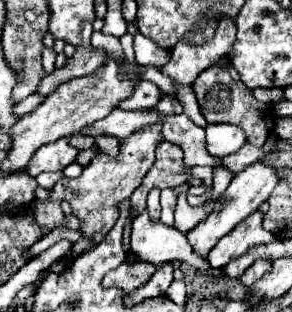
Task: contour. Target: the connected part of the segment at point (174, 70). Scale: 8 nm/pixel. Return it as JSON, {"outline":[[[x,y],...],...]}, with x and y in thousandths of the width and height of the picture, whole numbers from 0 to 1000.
{"outline":[[[757,58],[729,128],[702,135],[695,147],[647,147],[640,135],[606,141],[586,160],[586,192],[558,212],[551,231],[572,237],[592,263],[654,276],[682,244],[682,231],[716,218],[729,199],[743,199],[791,160],[805,135],[805,103],[812,103],[805,64]]]}

